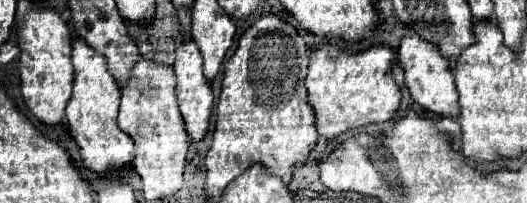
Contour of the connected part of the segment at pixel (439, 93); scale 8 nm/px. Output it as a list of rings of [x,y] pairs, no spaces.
[[[416,33],[402,37],[400,47],[398,47],[398,59],[400,67],[404,69],[406,77],[406,87],[410,89],[410,95],[416,103],[420,103],[424,109],[438,113],[438,115],[458,115],[458,93],[454,87],[454,77],[452,77],[452,63],[442,57],[440,49],[432,41],[426,41],[418,37]]]

